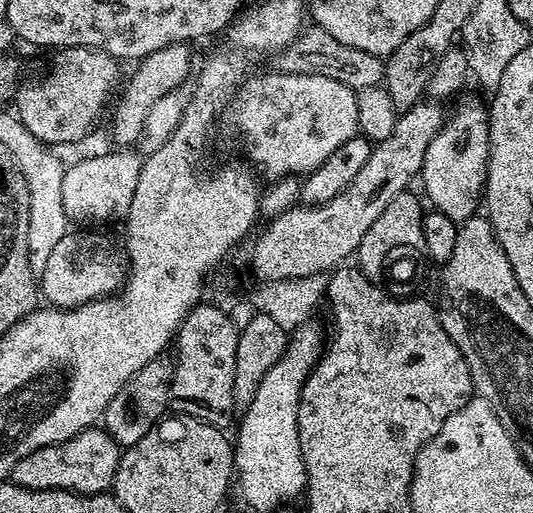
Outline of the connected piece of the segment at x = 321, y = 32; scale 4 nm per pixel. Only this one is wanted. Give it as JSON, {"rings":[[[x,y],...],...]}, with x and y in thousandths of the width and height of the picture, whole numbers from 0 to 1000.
{"rings":[[[585,45],[563,58],[553,72],[522,103],[516,133],[527,142],[565,142],[567,146],[612,146],[619,154],[634,154],[664,175],[705,168],[719,160],[720,125],[711,111],[672,94],[655,92],[649,84],[634,84],[619,60],[602,49]]]}

